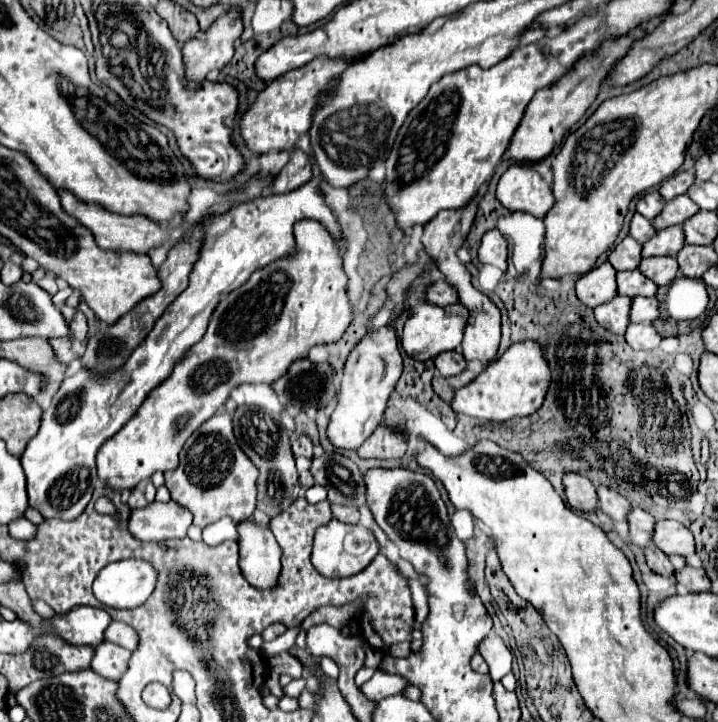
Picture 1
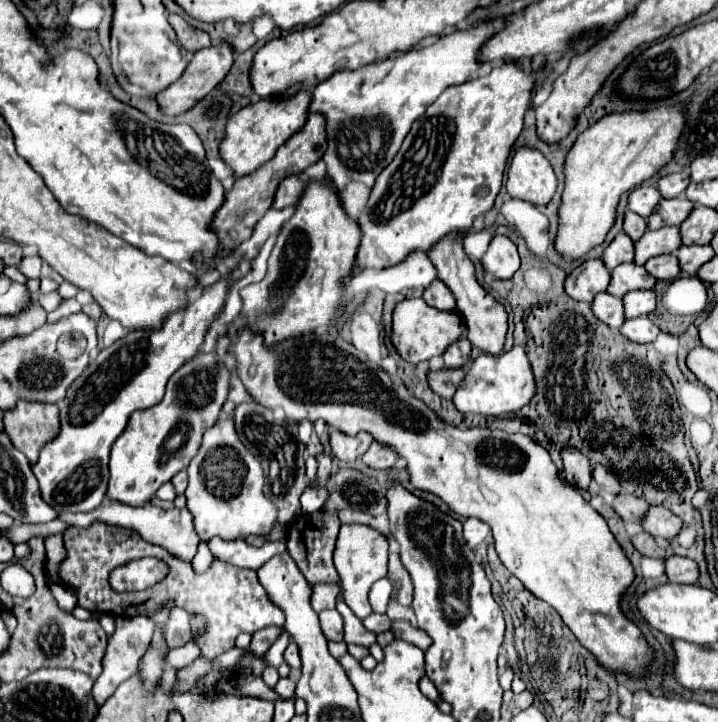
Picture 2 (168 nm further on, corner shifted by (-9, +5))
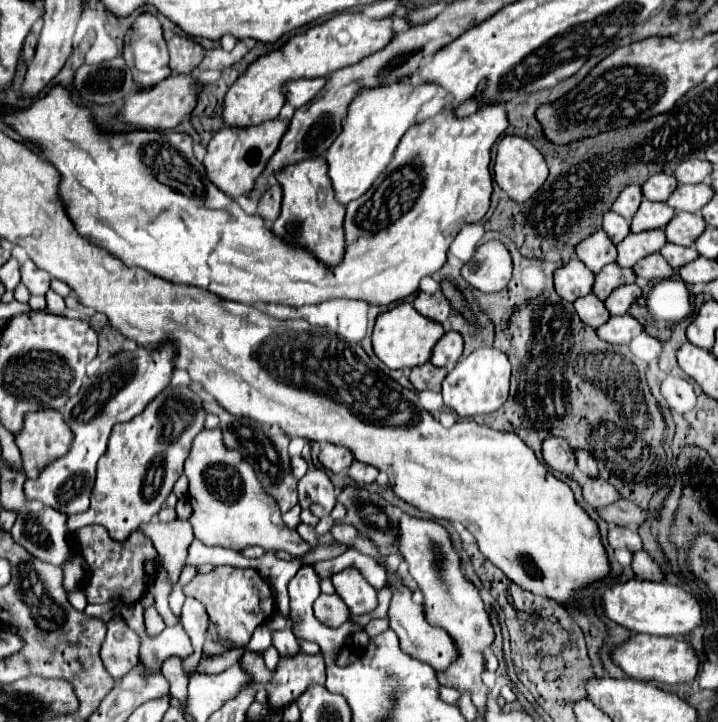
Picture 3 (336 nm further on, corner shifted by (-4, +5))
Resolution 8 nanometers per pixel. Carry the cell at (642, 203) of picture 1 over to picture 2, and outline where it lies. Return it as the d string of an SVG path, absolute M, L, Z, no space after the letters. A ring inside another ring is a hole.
M651 185L635 187L629 193L629 209L639 213L645 219L653 213L653 209L657 207L659 201L661 201L661 193L657 191L657 187L651 187Z

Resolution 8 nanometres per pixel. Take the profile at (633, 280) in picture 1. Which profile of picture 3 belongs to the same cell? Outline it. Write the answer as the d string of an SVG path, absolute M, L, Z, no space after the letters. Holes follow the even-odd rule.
M610 263L608 267L604 267L604 271L600 271L596 277L594 277L594 285L592 285L592 293L598 297L598 299L606 299L612 289L624 285L624 283L636 283L636 275L632 269L622 269L618 267L616 263Z

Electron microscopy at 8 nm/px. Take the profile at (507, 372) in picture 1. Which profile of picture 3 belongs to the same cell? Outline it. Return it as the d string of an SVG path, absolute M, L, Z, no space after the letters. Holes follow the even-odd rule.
M482 347L472 351L466 359L458 361L456 367L446 375L442 383L442 397L444 397L444 405L456 411L456 415L460 417L486 415L496 411L506 401L508 385L510 385L508 357L494 347Z

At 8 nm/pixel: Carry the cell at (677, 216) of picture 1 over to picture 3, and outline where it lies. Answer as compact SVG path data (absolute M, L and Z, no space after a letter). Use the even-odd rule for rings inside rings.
M644 199L630 221L630 231L640 233L648 229L662 229L670 223L672 217L674 217L674 209L668 207L668 203L654 203Z

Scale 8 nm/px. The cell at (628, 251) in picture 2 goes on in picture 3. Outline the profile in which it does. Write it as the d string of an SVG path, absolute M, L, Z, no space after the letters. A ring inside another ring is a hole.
M596 231L576 245L576 259L580 259L590 271L600 273L604 265L616 261L616 247L604 231Z

